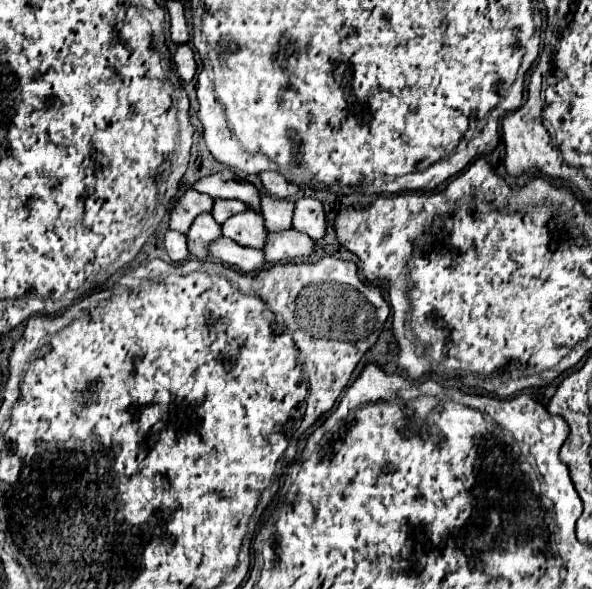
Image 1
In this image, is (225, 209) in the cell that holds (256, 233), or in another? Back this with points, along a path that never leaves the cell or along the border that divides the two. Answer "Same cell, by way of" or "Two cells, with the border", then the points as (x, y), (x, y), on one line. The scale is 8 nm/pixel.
Two cells, with the border (222, 224), (228, 221), (230, 217), (233, 217), (238, 213), (245, 213), (247, 210), (249, 210), (249, 208)

